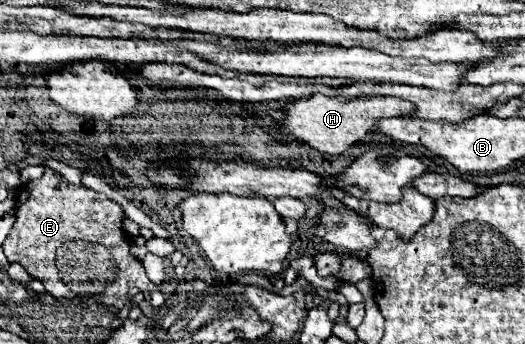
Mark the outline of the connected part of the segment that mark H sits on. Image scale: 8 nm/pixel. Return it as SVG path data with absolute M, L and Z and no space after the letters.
M315 94L311 100L287 102L287 106L285 106L287 118L283 120L285 126L281 126L279 130L281 132L291 132L295 138L307 142L311 148L315 148L323 154L341 156L349 146L363 142L365 136L375 130L377 120L391 118L391 116L409 118L413 114L413 108L415 106L411 102L395 98L395 96L341 98L341 96Z

